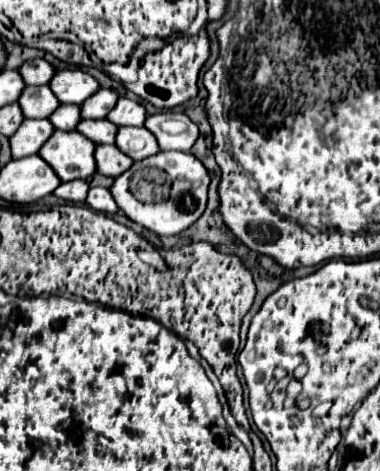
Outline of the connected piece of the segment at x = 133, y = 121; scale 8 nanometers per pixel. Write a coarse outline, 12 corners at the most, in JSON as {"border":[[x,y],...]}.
{"border":[[120,97],[106,115],[114,125],[142,127],[146,111]]}

